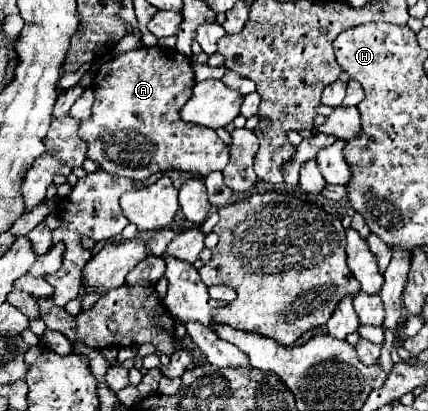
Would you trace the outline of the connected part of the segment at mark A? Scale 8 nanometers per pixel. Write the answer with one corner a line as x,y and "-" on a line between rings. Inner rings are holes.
140,47
122,55
104,57
92,83
96,99
92,115
88,121
80,123
80,137
88,143
88,157
96,161
100,169
134,181
146,181
150,175
170,169
190,171
198,177
206,177
212,171
222,171
230,159
230,149
222,143
218,133
202,125
186,123
180,117
180,109
190,99
194,85
196,81
190,59
176,49

